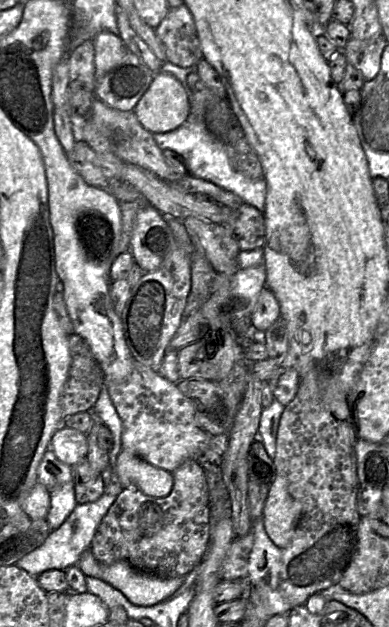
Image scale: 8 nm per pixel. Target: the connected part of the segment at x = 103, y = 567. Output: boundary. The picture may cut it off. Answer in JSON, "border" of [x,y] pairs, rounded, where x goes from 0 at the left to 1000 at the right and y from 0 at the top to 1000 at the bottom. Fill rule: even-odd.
{"border":[[[234,871],[208,884],[198,900],[219,919],[234,919],[270,927],[314,944],[337,962],[360,967],[391,967],[429,957],[473,928],[473,919],[414,922],[362,912],[319,895],[265,900],[242,888]]]}

